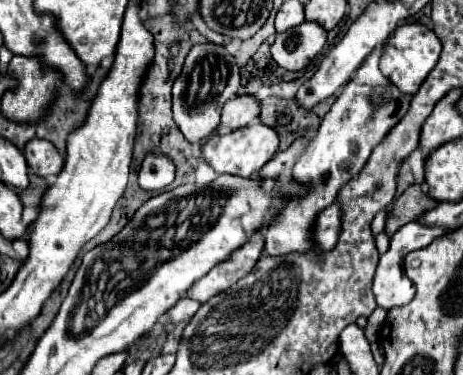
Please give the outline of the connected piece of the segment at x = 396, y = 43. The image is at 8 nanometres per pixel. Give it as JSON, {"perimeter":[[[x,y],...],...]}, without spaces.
{"perimeter":[[[405,24],[399,26],[385,44],[383,56],[381,56],[381,72],[387,76],[403,94],[415,94],[421,86],[421,82],[427,78],[429,70],[437,64],[441,54],[441,42],[435,36],[433,30],[429,30],[423,24]]]}

